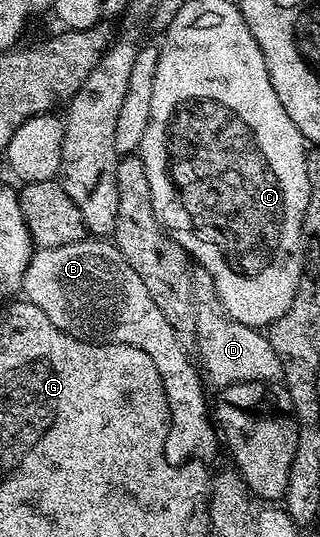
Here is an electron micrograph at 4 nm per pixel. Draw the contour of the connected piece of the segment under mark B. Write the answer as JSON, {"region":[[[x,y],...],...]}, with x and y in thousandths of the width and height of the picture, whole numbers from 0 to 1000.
{"region":[[[272,445],[213,453],[200,460],[150,460],[97,469],[94,488],[75,505],[66,544],[78,559],[125,572],[138,587],[150,587],[150,594],[163,594],[163,601],[188,609],[188,616],[253,635],[438,646],[438,654],[450,654],[450,661],[463,661],[463,669],[488,676],[488,691],[500,691],[519,741],[531,752],[531,801],[513,818],[513,847],[528,858],[578,862],[616,855],[634,862],[656,862],[656,857],[678,847],[681,829],[688,836],[688,814],[675,804],[650,747],[644,754],[647,719],[638,715],[634,696],[609,667],[597,659],[597,667],[581,659],[581,650],[569,644],[572,629],[538,609],[538,601],[513,594],[513,579],[488,572],[475,549],[463,549],[463,534],[450,534],[450,520],[438,520],[438,512],[413,505],[388,475],[375,475],[369,462],[341,447]]]}

